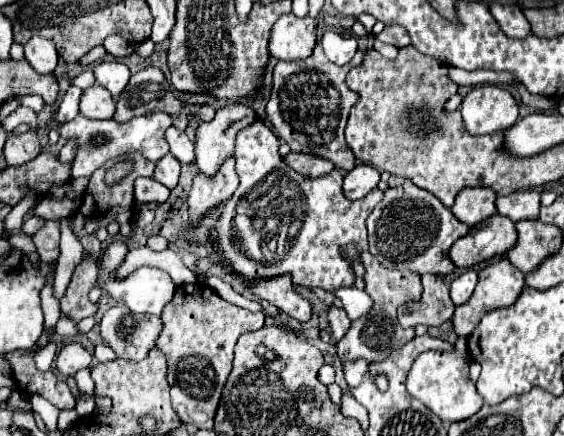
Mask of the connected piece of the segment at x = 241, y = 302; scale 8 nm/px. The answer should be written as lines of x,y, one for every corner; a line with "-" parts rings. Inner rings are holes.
211,276
207,279
206,285
210,286
221,298
238,307
247,309
251,312
263,311
263,307
259,302
244,298
232,286
219,277

